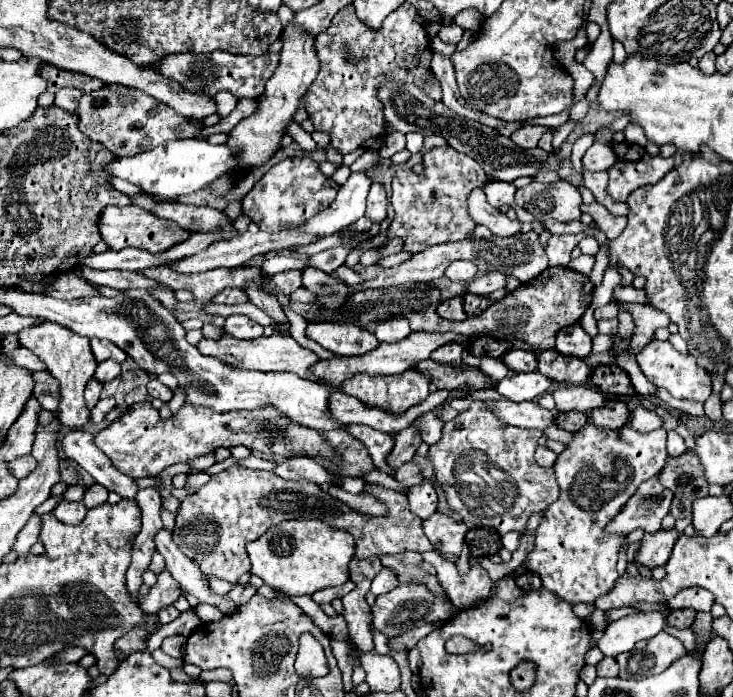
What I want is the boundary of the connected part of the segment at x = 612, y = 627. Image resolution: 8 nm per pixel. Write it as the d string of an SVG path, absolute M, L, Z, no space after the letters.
M639 612L611 622L603 638L597 642L597 648L609 658L617 658L619 654L633 650L639 640L649 640L657 636L663 626L665 618L661 612Z

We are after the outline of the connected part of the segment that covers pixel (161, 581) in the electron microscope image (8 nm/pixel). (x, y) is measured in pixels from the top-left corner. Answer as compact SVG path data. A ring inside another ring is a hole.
M163 570L159 576L157 576L157 584L151 588L151 592L143 598L143 602L139 604L141 610L147 614L153 614L157 616L157 612L161 608L167 608L171 606L173 602L177 602L181 596L181 588L177 584L177 580L173 580L173 576Z

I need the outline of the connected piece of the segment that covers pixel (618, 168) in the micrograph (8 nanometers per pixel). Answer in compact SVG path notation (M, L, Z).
M643 156L637 162L619 160L609 170L609 196L615 202L625 202L629 194L641 186L657 184L669 170L673 170L675 158L661 158L661 156Z

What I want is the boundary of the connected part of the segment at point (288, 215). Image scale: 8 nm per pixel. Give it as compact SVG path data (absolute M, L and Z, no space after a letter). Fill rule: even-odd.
M309 156L287 158L275 164L243 198L243 212L249 216L263 232L281 232L301 226L311 216L329 208L335 200L339 184L333 178L327 178L315 160Z

